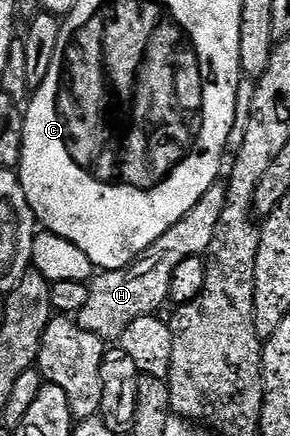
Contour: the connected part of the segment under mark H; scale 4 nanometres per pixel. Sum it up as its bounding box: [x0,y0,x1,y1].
[74,181,227,341]

